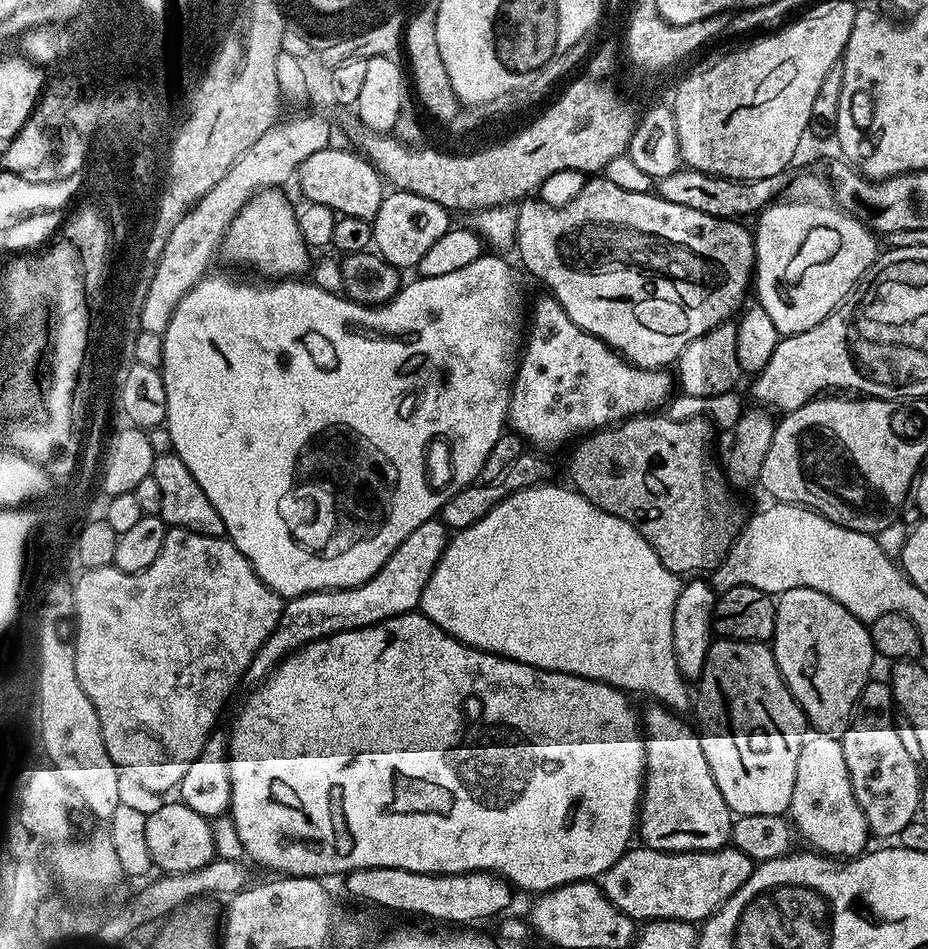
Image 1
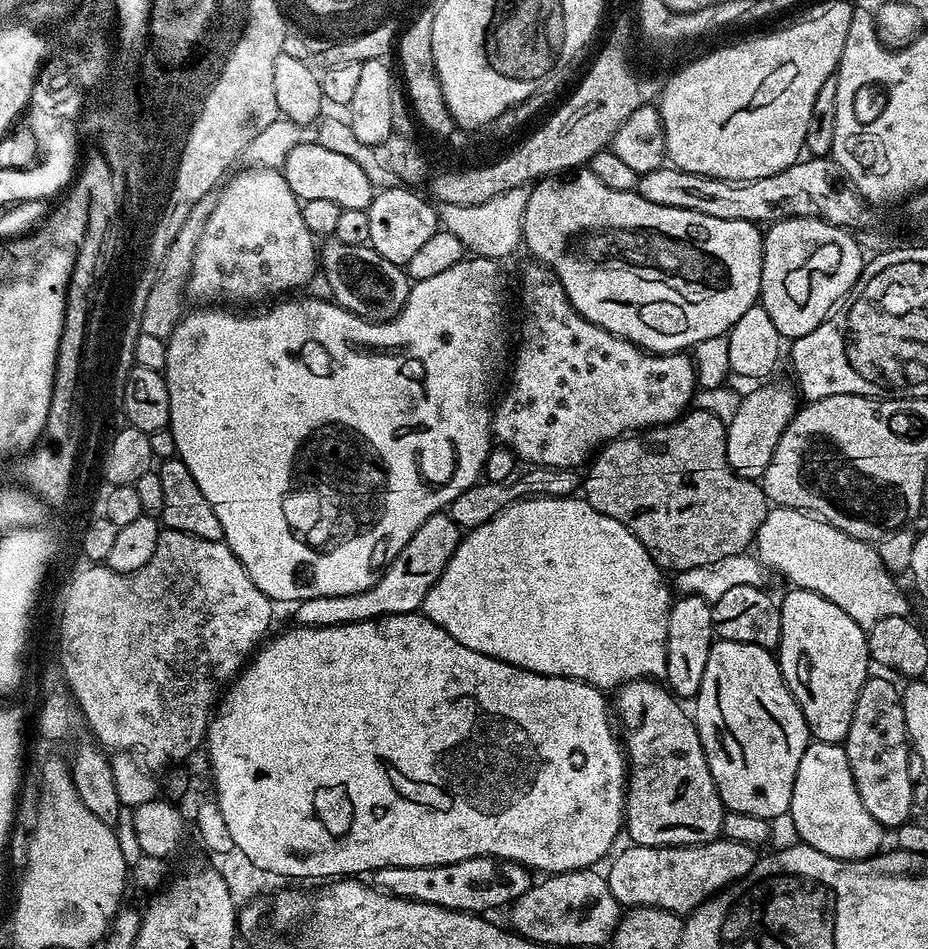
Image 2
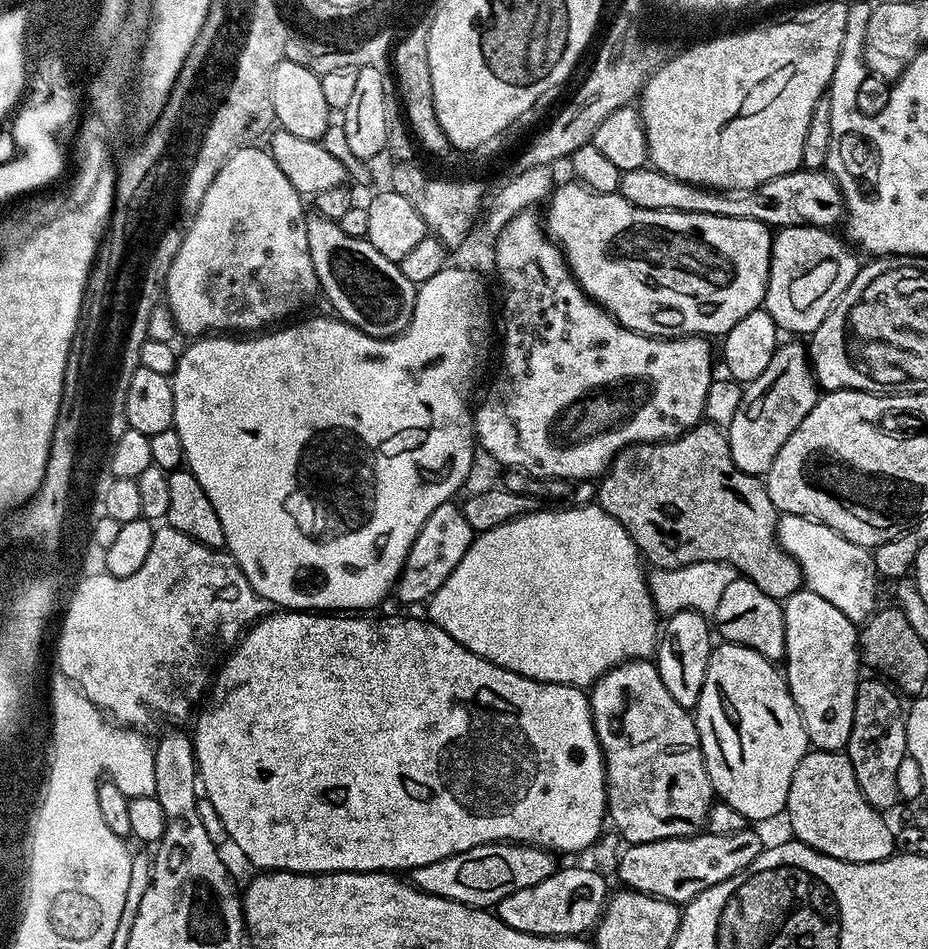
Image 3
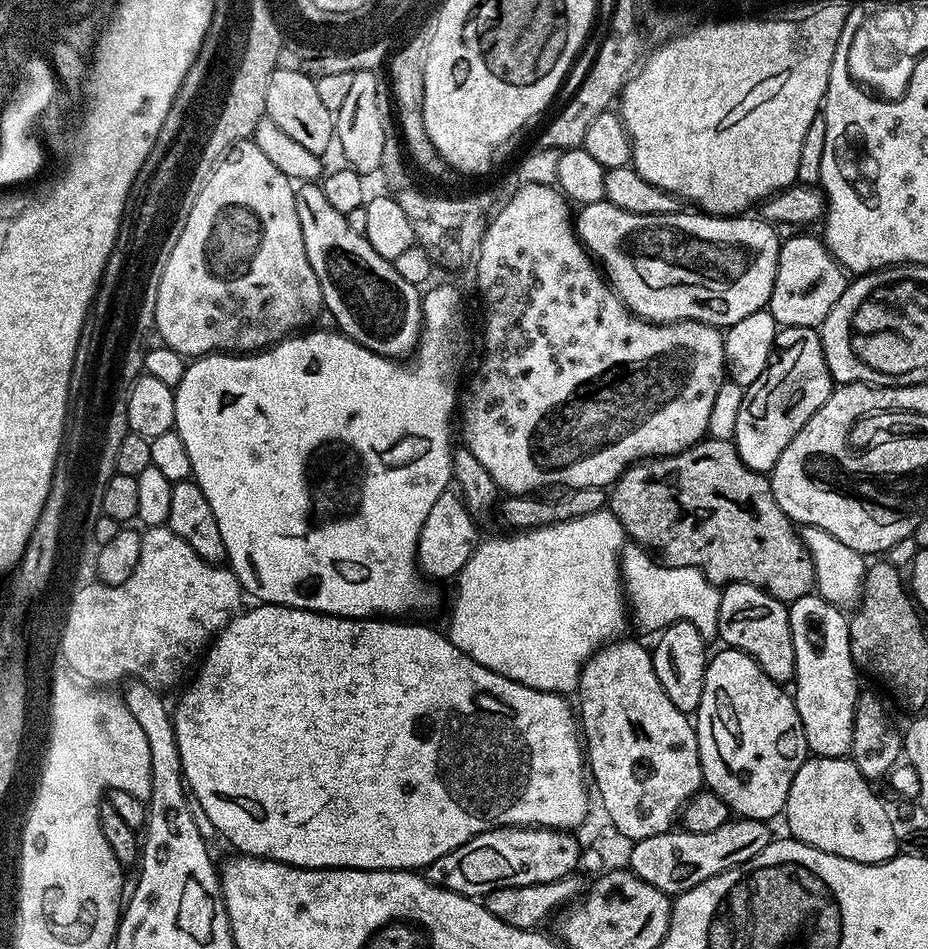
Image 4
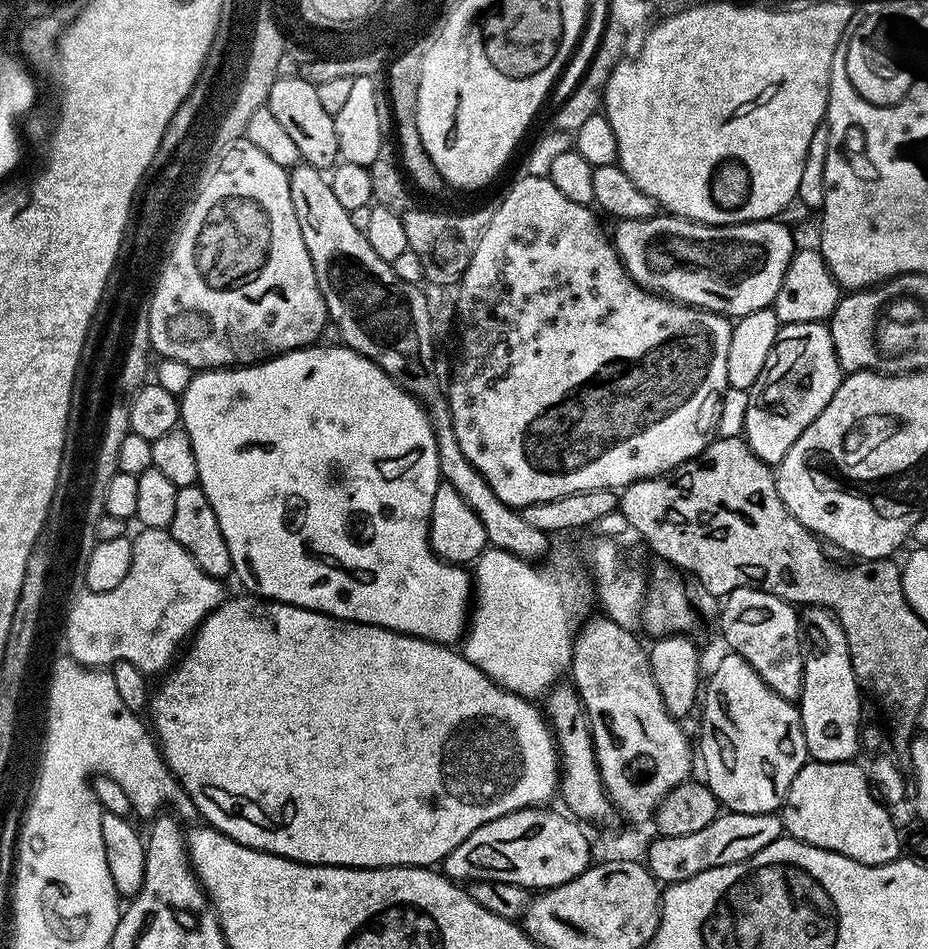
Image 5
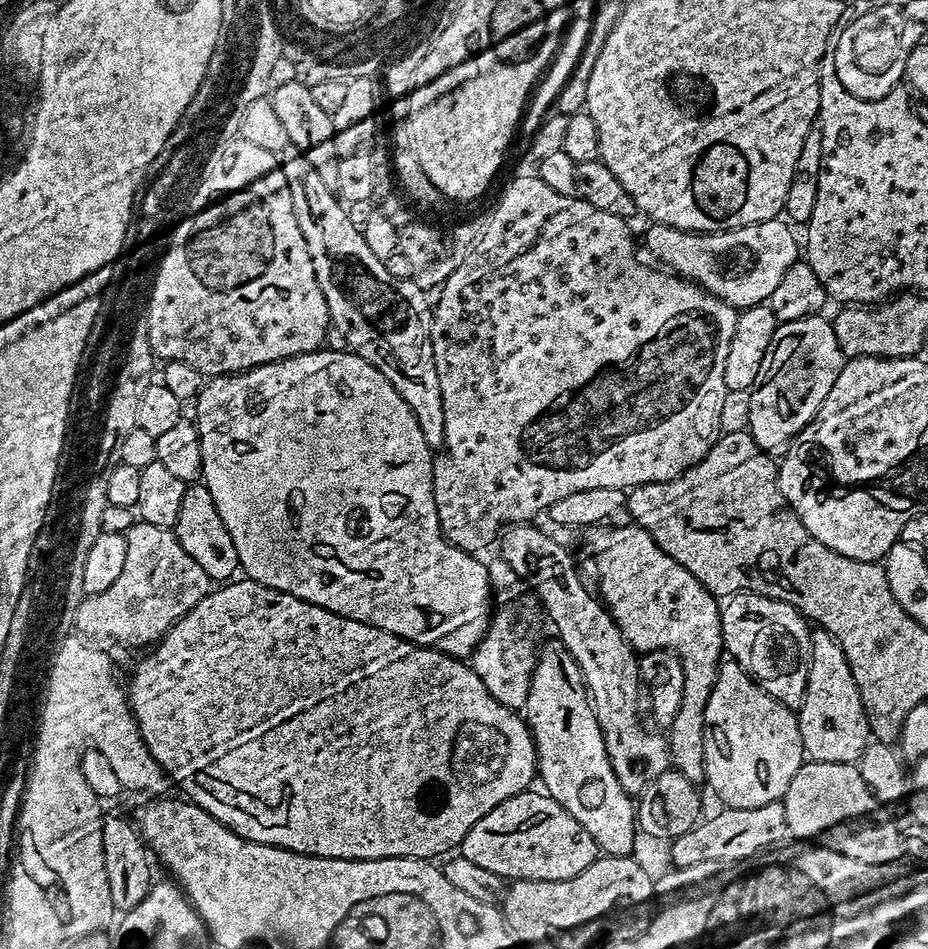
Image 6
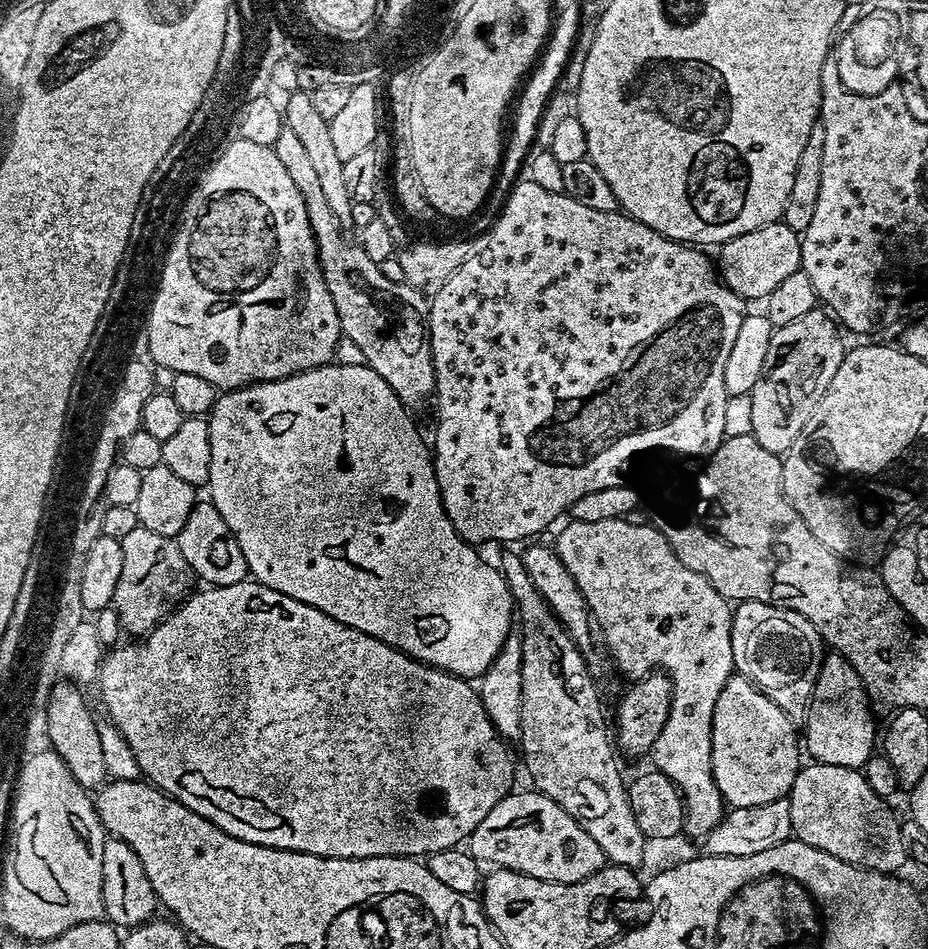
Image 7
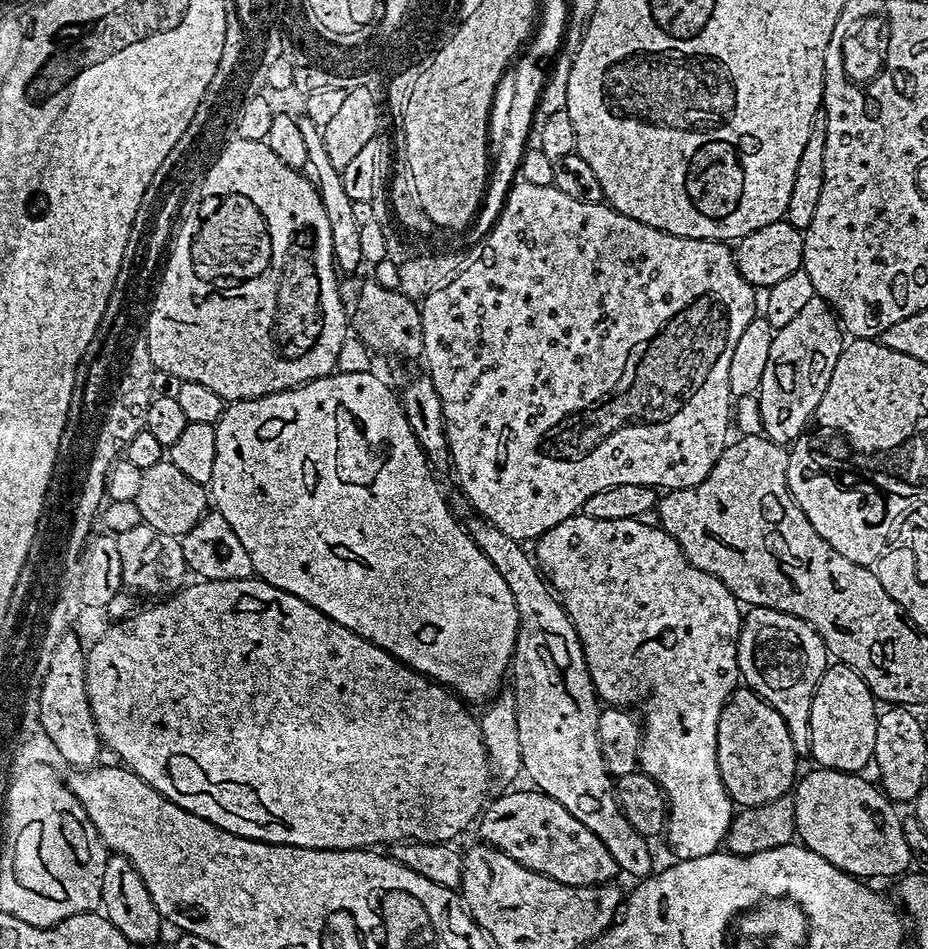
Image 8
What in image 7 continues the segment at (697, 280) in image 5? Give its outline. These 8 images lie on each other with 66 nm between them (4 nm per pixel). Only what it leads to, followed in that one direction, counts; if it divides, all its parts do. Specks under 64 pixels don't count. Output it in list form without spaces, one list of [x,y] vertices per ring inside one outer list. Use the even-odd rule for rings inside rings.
[[[782,222],[764,224],[758,230],[750,230],[719,245],[718,275],[725,286],[744,301],[763,301],[776,289],[778,282],[801,271],[800,242],[801,237],[790,226]]]

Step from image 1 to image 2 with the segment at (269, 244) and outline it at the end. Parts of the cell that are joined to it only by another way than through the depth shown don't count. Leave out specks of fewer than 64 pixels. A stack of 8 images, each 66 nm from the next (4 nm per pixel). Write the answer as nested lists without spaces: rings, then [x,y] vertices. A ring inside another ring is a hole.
[[[252,166],[247,170],[249,172],[237,171],[219,189],[215,197],[216,205],[211,205],[208,221],[192,259],[192,273],[188,276],[186,289],[187,295],[197,300],[197,305],[240,306],[236,304],[271,301],[295,293],[292,292],[295,288],[303,289],[317,275],[318,244],[315,244],[314,233],[302,218],[301,201],[290,190],[283,171],[263,166]]]

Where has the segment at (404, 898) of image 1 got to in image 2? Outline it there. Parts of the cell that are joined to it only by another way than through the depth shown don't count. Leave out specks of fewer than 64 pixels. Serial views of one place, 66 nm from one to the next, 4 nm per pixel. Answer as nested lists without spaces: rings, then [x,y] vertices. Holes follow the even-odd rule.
[[[475,856],[462,862],[434,866],[377,868],[374,873],[375,887],[382,892],[389,892],[391,896],[473,914],[484,914],[487,908],[500,908],[503,904],[504,907],[511,905],[513,900],[526,894],[533,883],[534,876],[529,869],[512,860],[497,860],[494,856]]]

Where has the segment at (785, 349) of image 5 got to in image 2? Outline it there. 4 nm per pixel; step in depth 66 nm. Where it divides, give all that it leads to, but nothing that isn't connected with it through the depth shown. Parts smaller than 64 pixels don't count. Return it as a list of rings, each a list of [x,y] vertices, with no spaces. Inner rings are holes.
[[[771,382],[761,383],[759,386],[761,388],[756,388],[753,392],[744,392],[740,397],[740,405],[738,406],[738,414],[734,414],[734,418],[731,422],[726,425],[728,429],[728,437],[726,438],[726,454],[728,455],[728,461],[730,462],[730,466],[733,470],[735,470],[736,475],[741,476],[742,478],[746,478],[747,480],[759,481],[761,477],[764,475],[764,471],[766,470],[766,466],[770,466],[770,458],[774,458],[774,446],[778,446],[778,438],[782,438],[782,434],[786,430],[786,426],[792,419],[795,418],[798,411],[798,403],[796,404],[796,400],[798,401],[798,396],[795,391],[792,392],[787,388],[784,384],[770,384]]]

